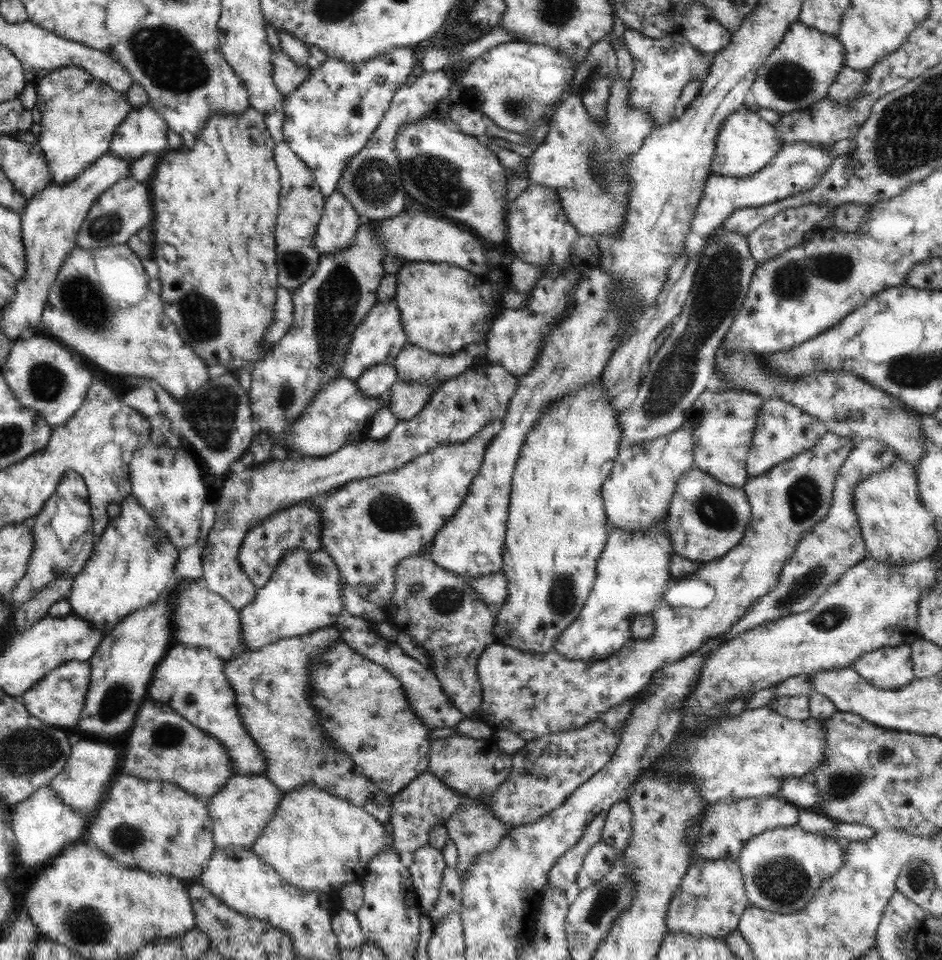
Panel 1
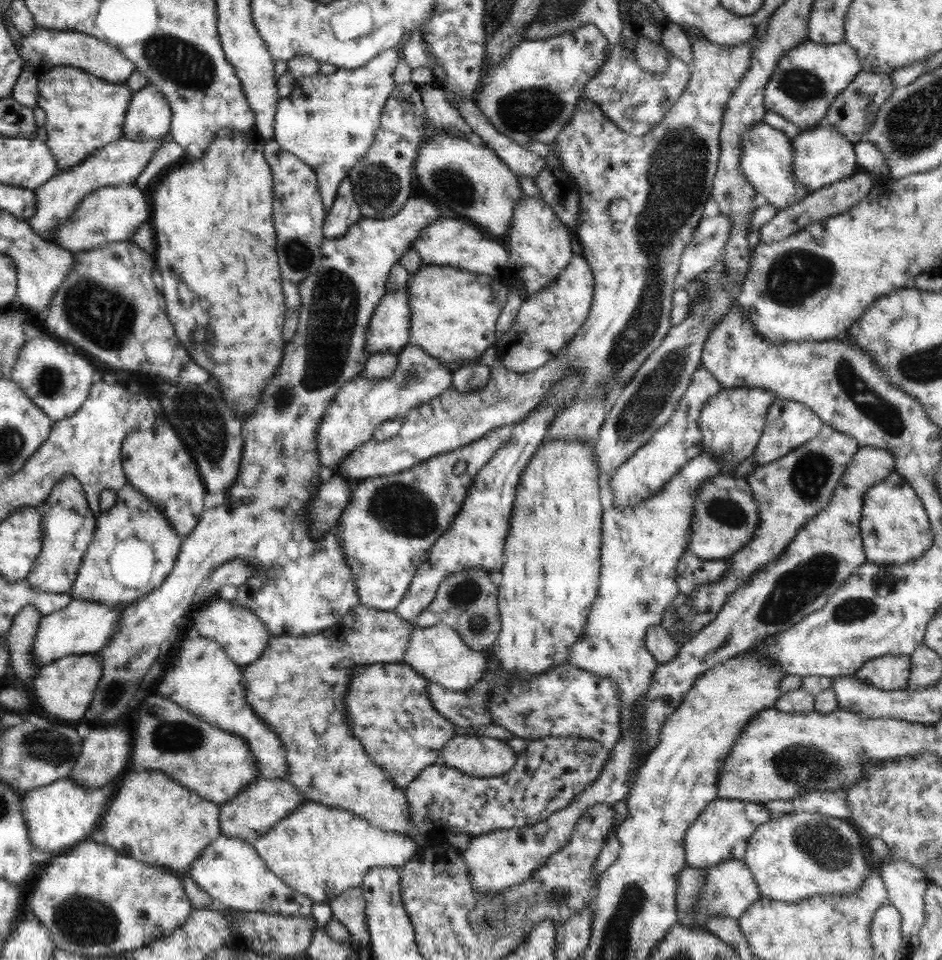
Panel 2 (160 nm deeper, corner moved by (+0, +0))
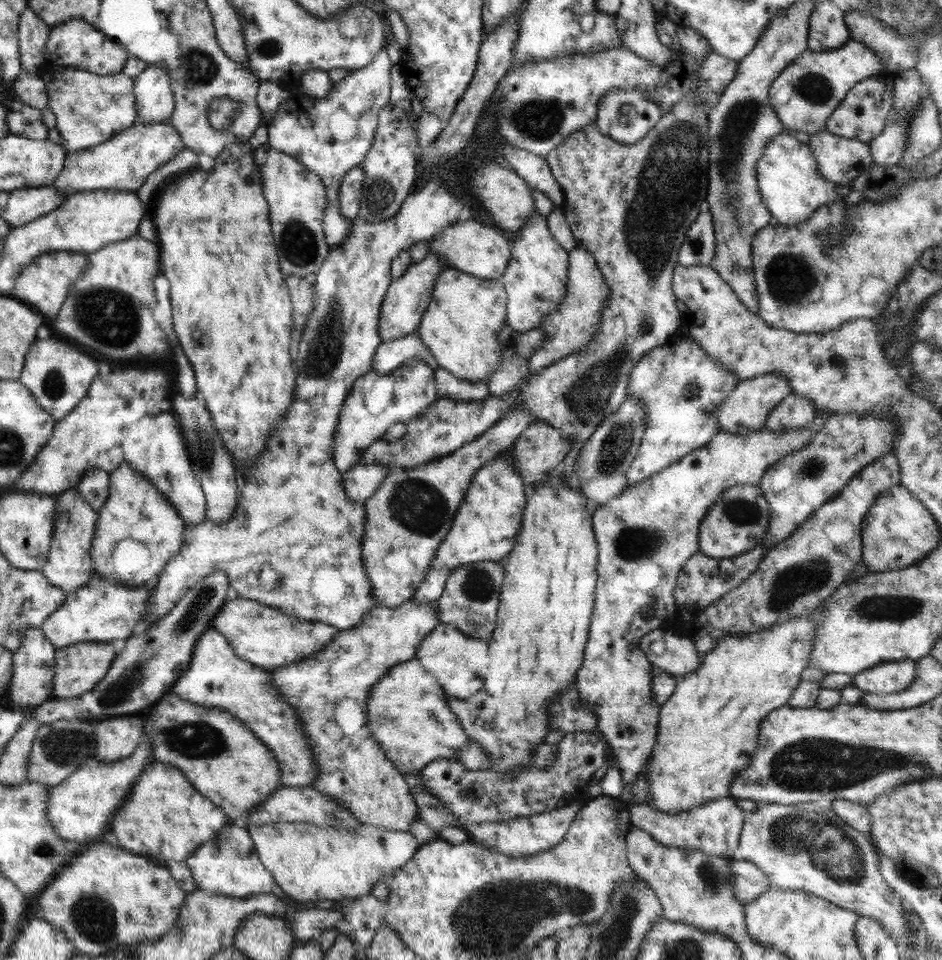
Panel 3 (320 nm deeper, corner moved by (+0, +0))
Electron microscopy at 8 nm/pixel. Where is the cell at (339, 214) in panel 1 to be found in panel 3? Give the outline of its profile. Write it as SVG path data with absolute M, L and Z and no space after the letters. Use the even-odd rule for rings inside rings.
M360 164L350 168L339 183L338 207L339 212L350 221L356 221L358 208L361 206L360 190L364 172Z

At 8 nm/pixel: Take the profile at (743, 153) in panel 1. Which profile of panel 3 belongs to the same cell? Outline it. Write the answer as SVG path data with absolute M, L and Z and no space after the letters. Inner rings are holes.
M785 132L773 136L763 147L756 162L756 183L773 223L779 225L805 222L818 208L838 200L836 184L821 176L807 144Z

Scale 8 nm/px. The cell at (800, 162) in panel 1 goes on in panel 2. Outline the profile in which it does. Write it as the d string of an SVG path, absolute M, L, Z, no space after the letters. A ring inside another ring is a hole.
M824 124L815 126L813 129L801 131L797 136L790 139L794 148L792 158L792 175L801 183L807 191L814 191L835 181L840 181L851 175L855 170L855 157L852 145L837 131L826 127Z

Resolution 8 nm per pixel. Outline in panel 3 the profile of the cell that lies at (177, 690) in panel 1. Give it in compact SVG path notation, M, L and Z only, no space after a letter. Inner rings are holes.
M208 626L195 641L189 664L169 692L180 699L204 707L217 707L233 715L270 751L280 772L279 784L285 787L311 787L316 777L316 764L308 738L291 705L280 697L270 674L261 667L241 660L224 636Z

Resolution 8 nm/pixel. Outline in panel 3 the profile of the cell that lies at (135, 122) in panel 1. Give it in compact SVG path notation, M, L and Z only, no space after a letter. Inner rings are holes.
M149 63L134 76L133 100L140 123L166 121L174 109L169 79L161 63Z

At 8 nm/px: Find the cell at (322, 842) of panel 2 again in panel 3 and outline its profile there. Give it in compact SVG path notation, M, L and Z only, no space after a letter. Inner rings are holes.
M271 823L245 828L255 853L277 886L292 900L343 900L366 895L376 880L391 879L395 869L415 854L418 846L408 832L359 824L359 828L319 828L306 823Z

